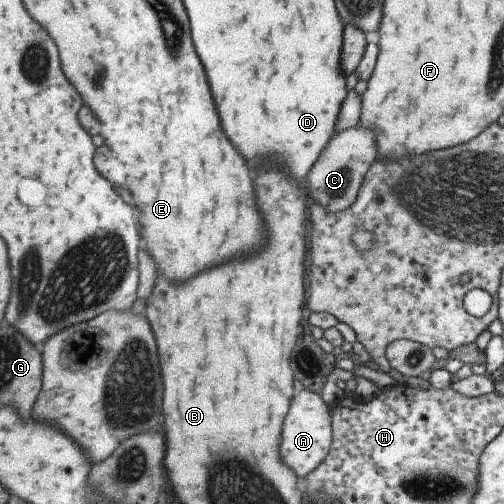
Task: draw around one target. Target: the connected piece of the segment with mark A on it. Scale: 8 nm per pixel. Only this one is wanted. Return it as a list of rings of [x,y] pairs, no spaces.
[[[302,389],[291,397],[288,411],[280,430],[279,458],[303,479],[327,456],[331,441],[330,405],[327,405],[317,393]]]

